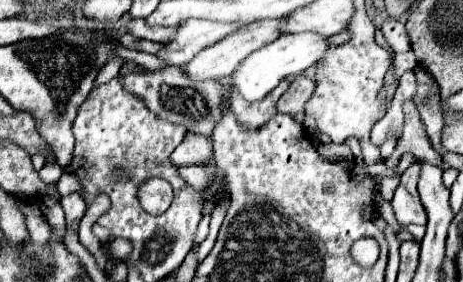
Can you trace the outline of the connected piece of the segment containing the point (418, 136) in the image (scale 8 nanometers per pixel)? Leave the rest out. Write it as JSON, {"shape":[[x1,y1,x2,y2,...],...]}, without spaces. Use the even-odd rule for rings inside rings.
{"shape":[[407,100,404,103,403,112,404,127,401,139,391,157,385,159,385,165,392,169,397,165,403,153,412,153,423,163,431,163,431,165,439,165,439,167,447,169,447,165,441,161,441,155,431,147,427,133,425,133,425,125,421,123,420,115,412,100]]}

